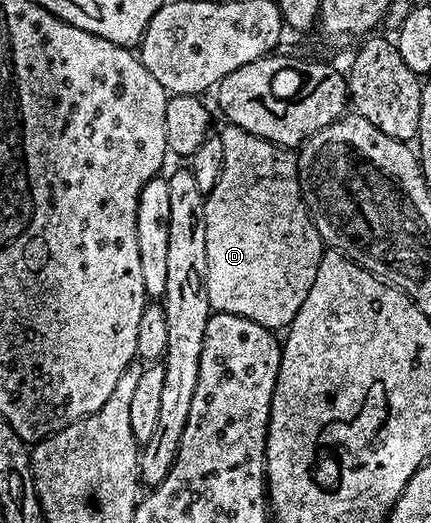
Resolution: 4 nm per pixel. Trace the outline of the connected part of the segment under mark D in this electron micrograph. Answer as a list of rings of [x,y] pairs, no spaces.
[[[227,124],[225,128],[220,133],[224,145],[223,167],[212,191],[204,197],[208,303],[213,312],[240,315],[252,319],[252,323],[260,323],[265,329],[282,331],[290,326],[294,316],[278,313],[278,305],[264,305],[262,299],[250,297],[248,279],[286,279],[286,273],[308,273],[308,245],[324,245],[324,242],[302,199],[295,154],[289,148],[274,145],[235,125]]]

